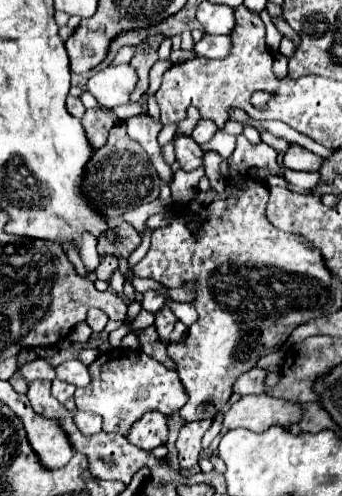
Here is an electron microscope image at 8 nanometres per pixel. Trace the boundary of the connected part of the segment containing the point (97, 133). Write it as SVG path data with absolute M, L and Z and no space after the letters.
M86 109L82 125L86 129L86 135L88 135L92 147L100 149L106 143L110 129L114 127L114 113L112 113L112 109L106 109L106 111L104 109Z

